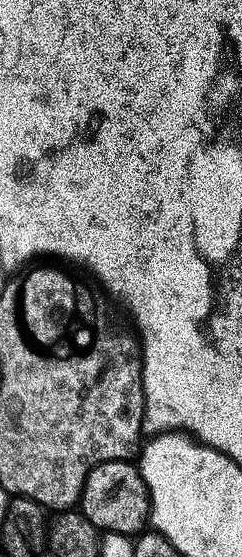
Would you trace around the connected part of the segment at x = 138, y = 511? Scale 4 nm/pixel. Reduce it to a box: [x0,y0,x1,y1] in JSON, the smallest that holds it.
[79,461,150,535]

